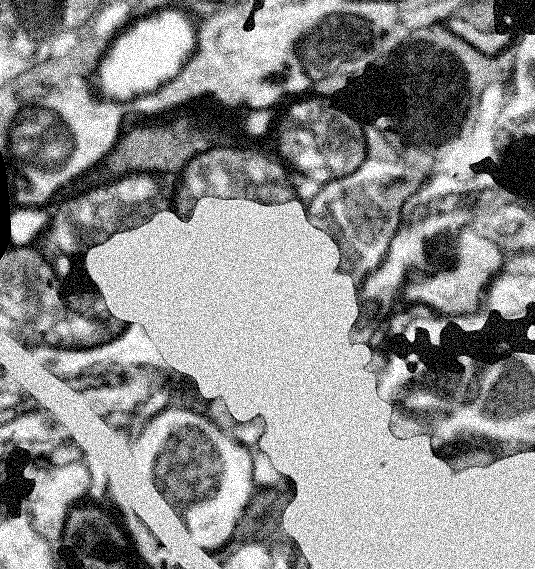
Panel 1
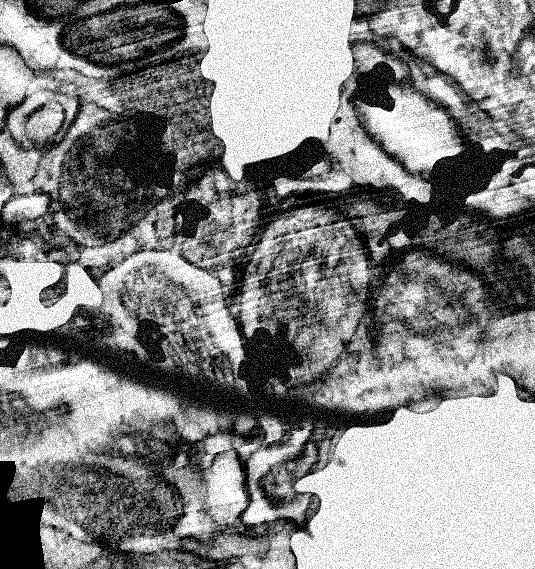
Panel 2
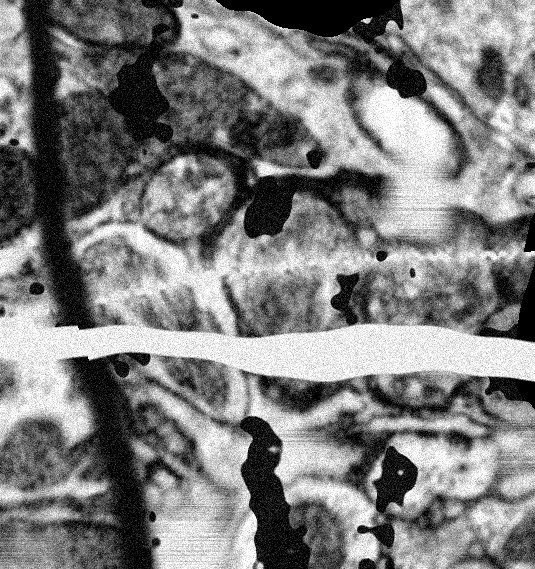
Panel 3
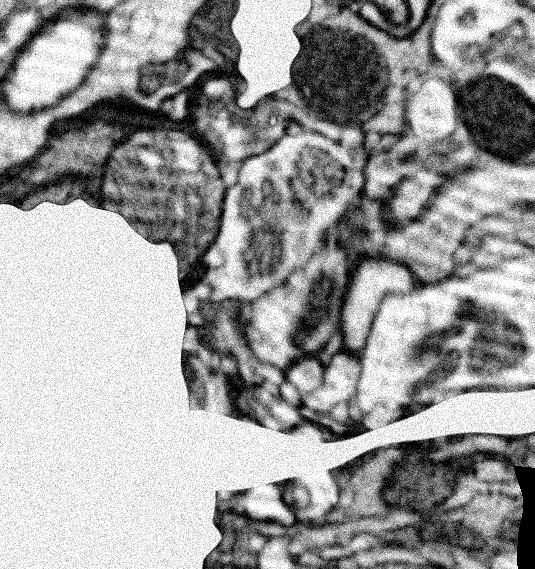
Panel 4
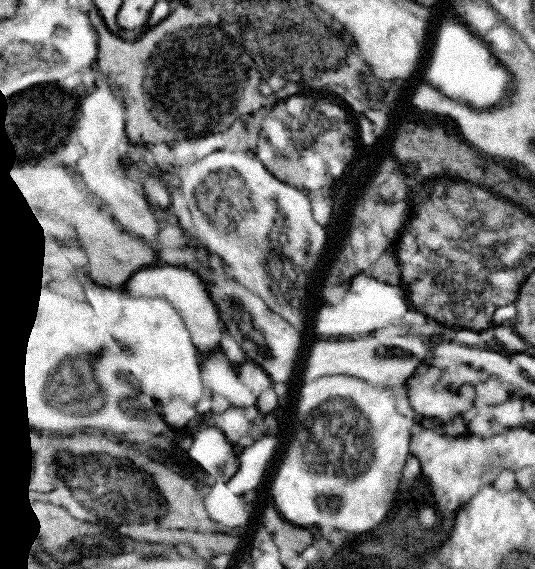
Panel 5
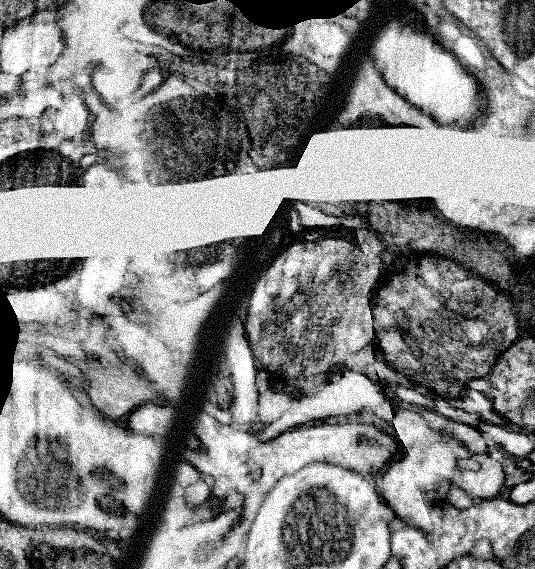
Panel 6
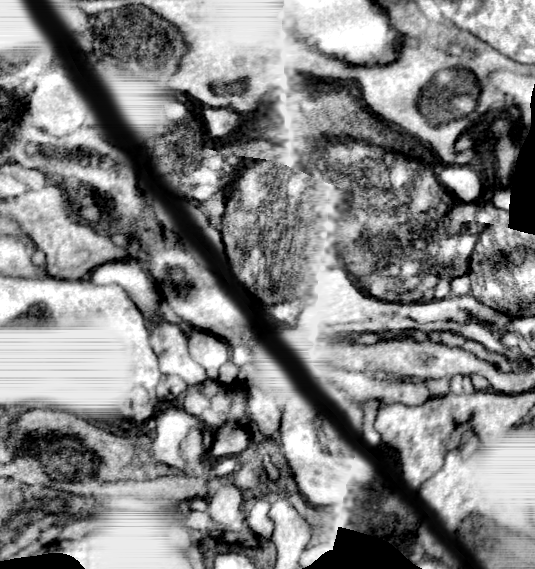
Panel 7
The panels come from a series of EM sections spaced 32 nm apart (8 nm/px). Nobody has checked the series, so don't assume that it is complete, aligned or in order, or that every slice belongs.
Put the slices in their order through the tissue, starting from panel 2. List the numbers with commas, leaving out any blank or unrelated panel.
2, 3, 6, 5, 4, 7, 1

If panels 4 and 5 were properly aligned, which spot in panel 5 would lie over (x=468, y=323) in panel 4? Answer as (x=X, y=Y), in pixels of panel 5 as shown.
(x=105, y=366)

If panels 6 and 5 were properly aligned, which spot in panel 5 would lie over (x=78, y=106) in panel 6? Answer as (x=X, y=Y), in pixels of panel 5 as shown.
(x=83, y=28)

